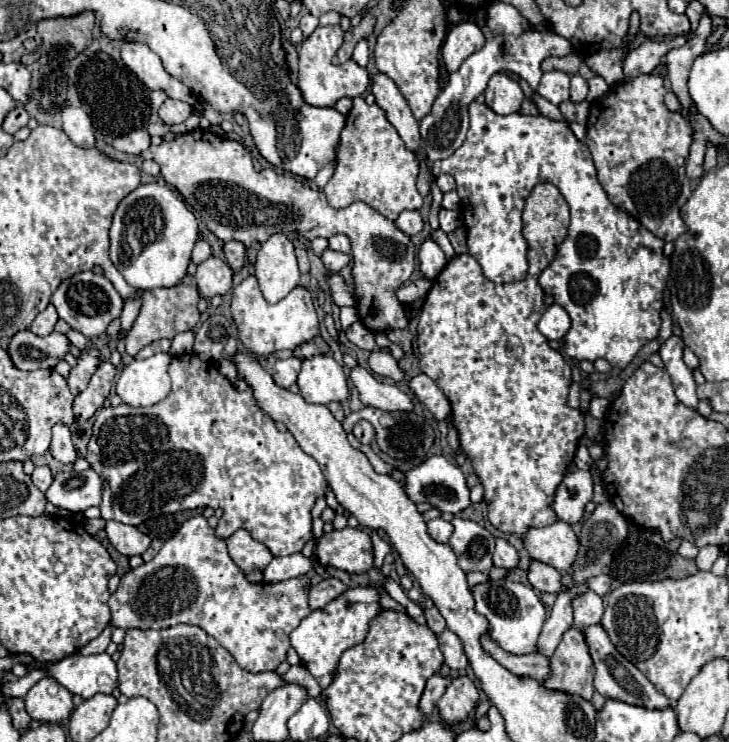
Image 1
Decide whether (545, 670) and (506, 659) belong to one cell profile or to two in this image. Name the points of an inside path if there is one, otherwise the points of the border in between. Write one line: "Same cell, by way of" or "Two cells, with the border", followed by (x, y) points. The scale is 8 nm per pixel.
Same cell, by way of (535, 670)

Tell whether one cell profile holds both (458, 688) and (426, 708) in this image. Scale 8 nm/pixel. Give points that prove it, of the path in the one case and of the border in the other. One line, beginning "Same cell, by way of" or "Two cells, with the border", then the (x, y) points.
Two cells, with the border (436, 711), (439, 699), (441, 699), (441, 697), (445, 694), (445, 691), (447, 690), (449, 683), (451, 683), (451, 677)

